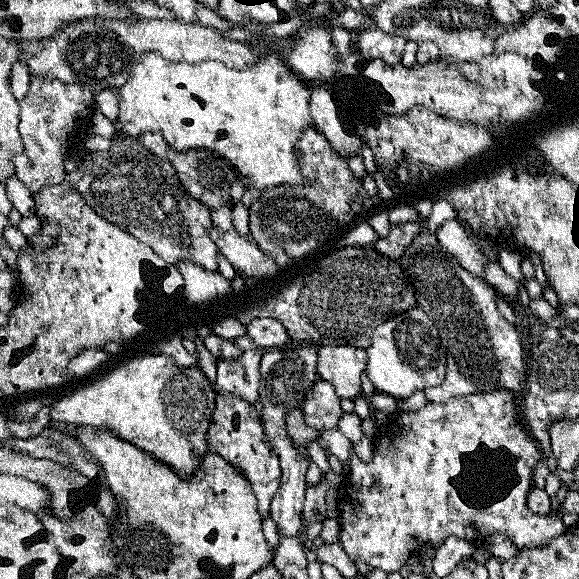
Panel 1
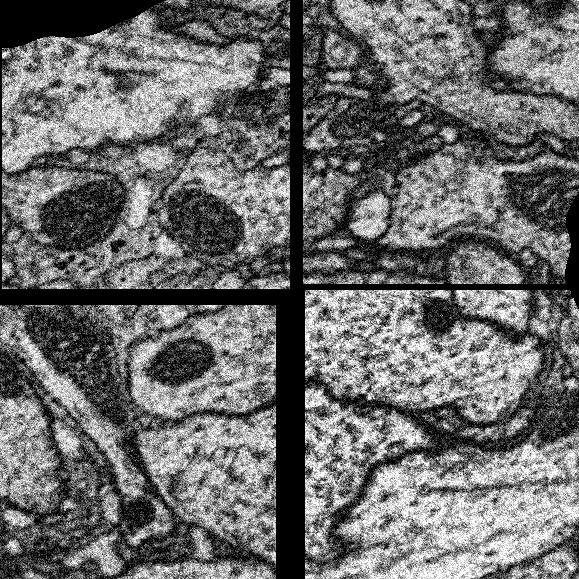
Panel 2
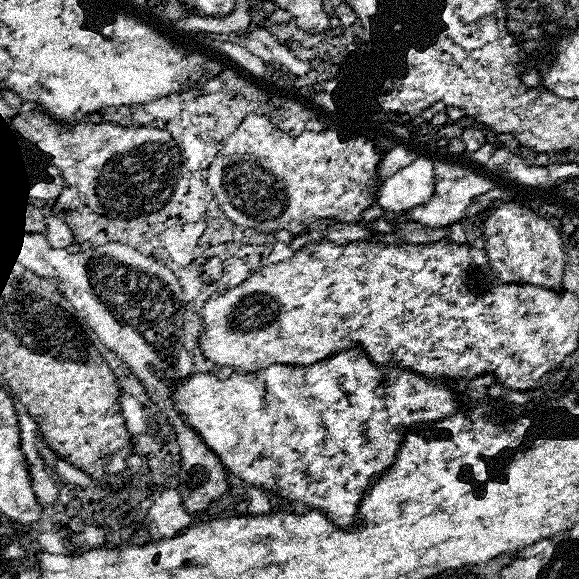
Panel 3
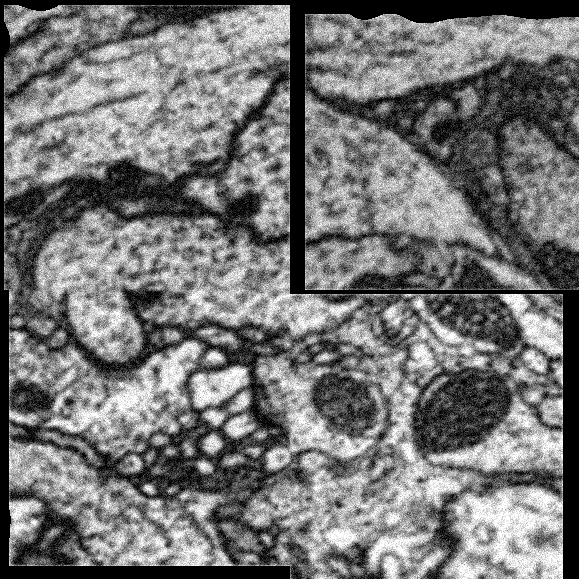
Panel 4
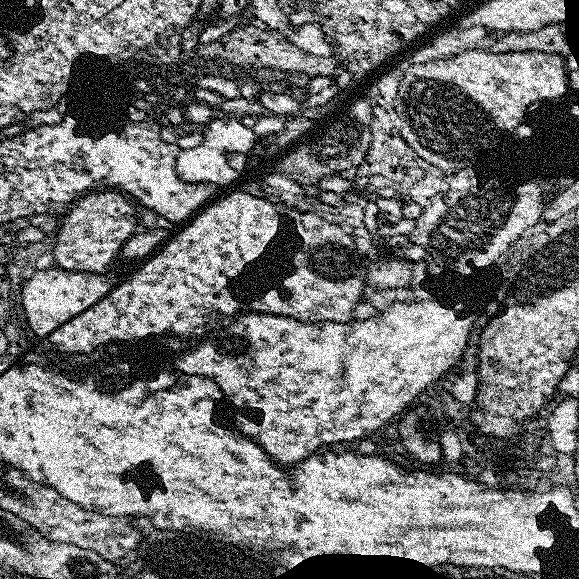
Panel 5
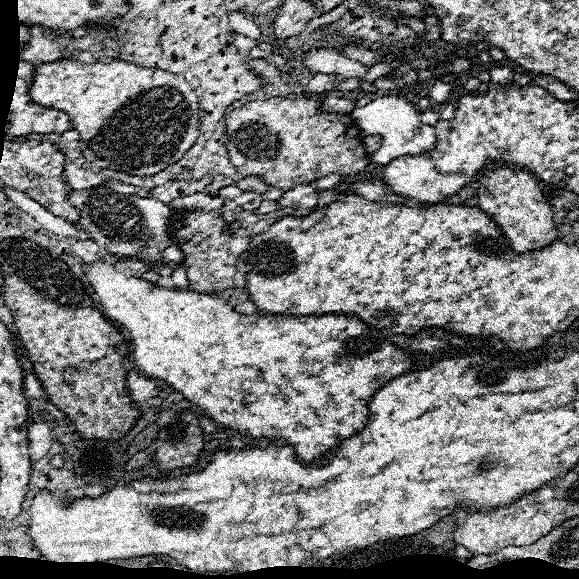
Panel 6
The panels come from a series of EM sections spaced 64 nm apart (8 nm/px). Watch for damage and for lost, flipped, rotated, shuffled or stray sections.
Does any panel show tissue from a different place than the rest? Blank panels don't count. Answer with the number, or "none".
1

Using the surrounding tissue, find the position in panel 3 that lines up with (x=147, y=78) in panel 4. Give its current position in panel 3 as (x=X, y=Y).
(x=479, y=513)

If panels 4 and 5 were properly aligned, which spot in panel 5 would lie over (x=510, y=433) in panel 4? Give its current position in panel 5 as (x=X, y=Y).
(x=497, y=95)

